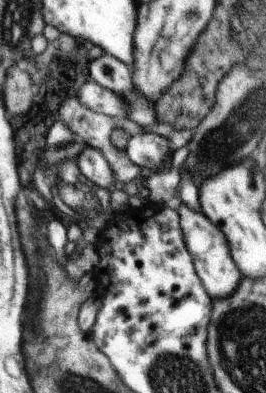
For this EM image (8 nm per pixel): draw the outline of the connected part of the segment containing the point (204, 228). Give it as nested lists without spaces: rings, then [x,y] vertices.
[[[182,203],[176,212],[180,215],[181,229],[187,249],[193,256],[197,275],[201,278],[206,292],[213,300],[232,294],[242,280],[242,273],[236,261],[233,261],[231,257],[232,253],[225,234],[216,225],[213,225],[202,211],[195,211]]]

